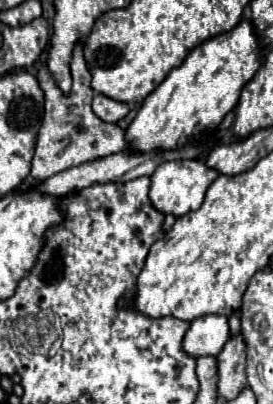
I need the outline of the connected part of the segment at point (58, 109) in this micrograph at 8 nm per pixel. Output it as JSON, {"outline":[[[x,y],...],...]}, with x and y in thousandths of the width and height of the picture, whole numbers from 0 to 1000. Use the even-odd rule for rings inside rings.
{"outline":[[[282,104],[267,119],[260,193],[267,193],[260,228],[231,233],[165,158],[143,168],[143,183],[136,183],[136,198],[165,228],[165,292],[158,292],[158,307],[150,307],[150,322],[136,337],[128,386],[121,386],[121,406],[114,406],[114,436],[143,450],[165,441],[187,441],[194,431],[216,431],[223,421],[260,416],[267,391],[275,391],[275,411],[289,411],[304,401],[355,396],[355,391],[377,391],[377,386],[399,386],[421,376],[451,376],[473,366],[458,322],[436,317],[429,307],[377,302],[333,272],[333,248],[341,248],[333,183],[304,149],[297,104]]]}

